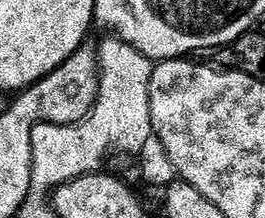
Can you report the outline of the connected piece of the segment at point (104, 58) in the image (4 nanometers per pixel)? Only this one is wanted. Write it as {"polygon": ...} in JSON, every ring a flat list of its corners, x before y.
{"polygon":[[108,36,97,49,98,81,96,103,91,113,80,122,73,125,50,125,35,123,31,130,31,186,33,191,45,190,51,192,62,183,71,182,76,178,87,177,99,173,103,162,114,146,126,154,139,155,145,142,153,136,152,117,150,116,149,82,152,79,153,61,138,52,132,45,126,44,120,38]]}

